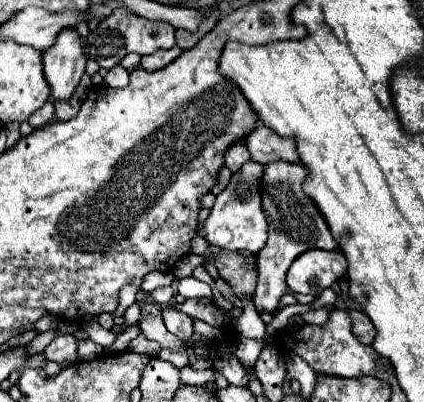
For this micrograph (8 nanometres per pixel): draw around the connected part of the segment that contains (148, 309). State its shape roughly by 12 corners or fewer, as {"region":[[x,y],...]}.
{"region":[[143,303],[141,335],[179,351],[185,343],[165,329],[159,303]]}

